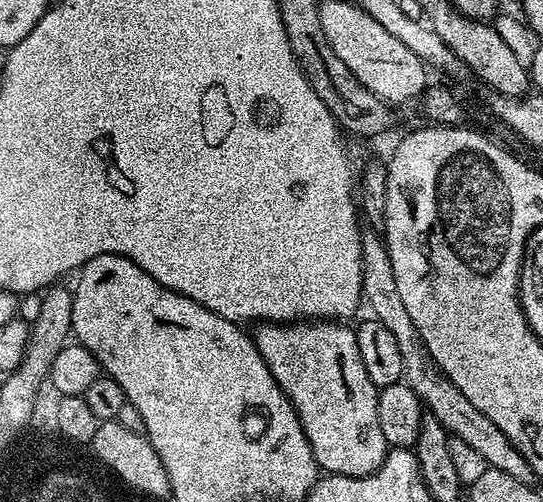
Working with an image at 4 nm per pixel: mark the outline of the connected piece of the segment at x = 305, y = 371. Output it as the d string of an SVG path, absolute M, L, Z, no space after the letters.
M316 320L311 324L260 324L255 327L254 341L274 380L278 380L284 395L292 401L317 467L325 475L341 474L351 478L365 478L377 470L390 447L386 436L382 436L382 428L378 428L378 387L366 376L355 329L332 320Z

